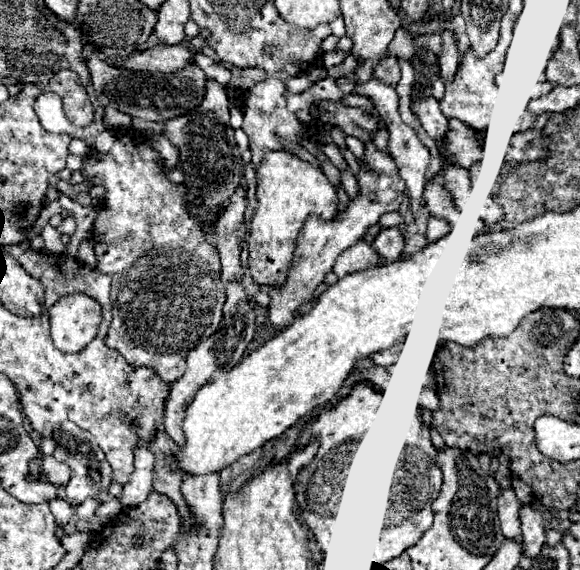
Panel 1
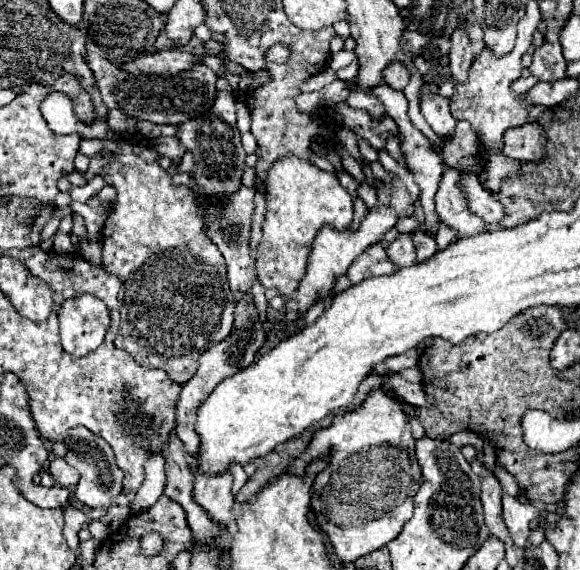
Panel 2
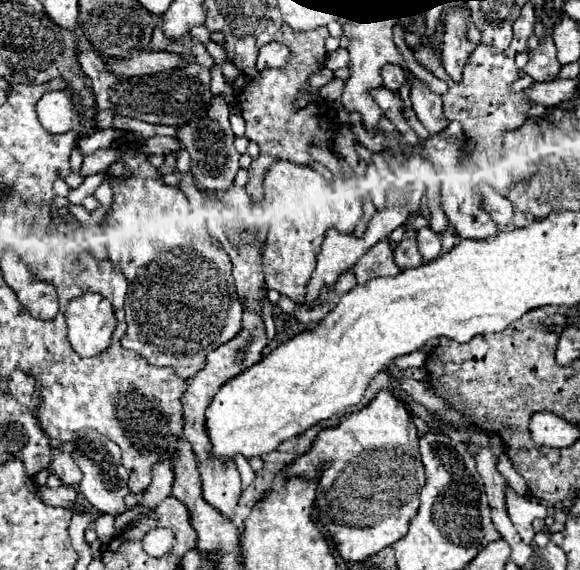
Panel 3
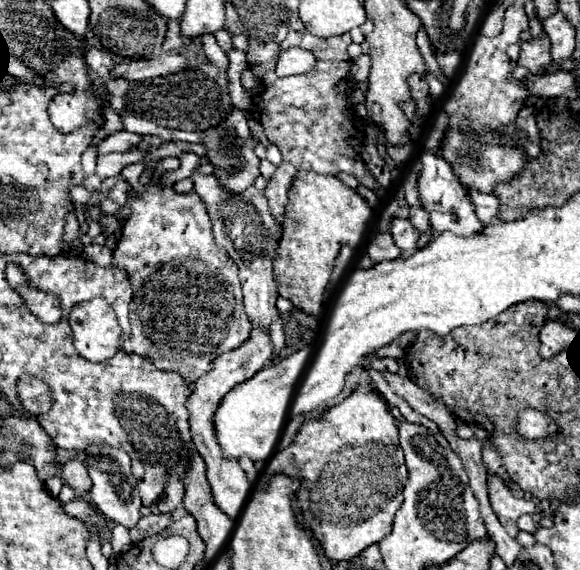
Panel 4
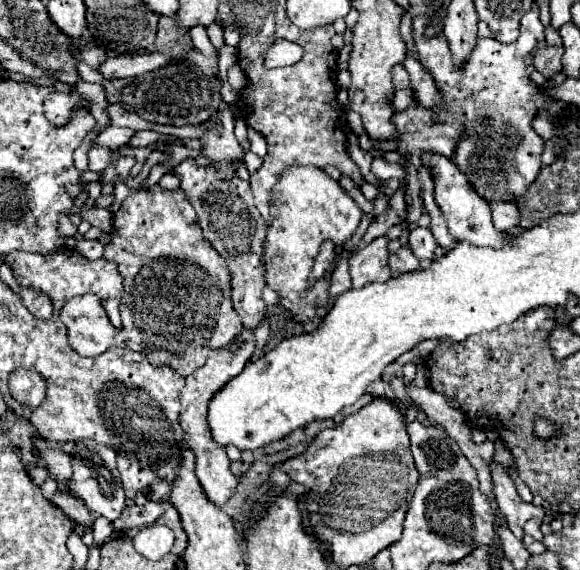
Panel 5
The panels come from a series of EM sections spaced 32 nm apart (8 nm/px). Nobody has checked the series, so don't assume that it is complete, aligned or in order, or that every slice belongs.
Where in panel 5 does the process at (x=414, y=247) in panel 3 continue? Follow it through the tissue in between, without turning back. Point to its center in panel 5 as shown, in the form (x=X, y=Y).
(x=403, y=262)

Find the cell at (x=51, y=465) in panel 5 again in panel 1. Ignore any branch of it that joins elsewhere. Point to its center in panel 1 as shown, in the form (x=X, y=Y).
(x=59, y=474)

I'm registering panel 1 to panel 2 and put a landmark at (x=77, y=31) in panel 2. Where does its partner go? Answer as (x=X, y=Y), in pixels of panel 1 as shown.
(x=72, y=29)

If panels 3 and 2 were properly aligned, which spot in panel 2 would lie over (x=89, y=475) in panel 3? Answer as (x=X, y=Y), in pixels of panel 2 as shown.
(x=83, y=476)

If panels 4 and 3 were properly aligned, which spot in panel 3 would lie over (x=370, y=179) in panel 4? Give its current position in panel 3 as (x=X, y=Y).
(x=347, y=174)

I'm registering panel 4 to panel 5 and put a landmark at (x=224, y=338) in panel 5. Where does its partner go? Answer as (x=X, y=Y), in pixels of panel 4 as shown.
(x=235, y=343)

